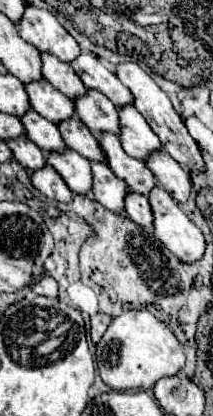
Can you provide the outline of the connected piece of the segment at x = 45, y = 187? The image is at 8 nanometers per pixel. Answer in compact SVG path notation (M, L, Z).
M46 165L38 171L34 171L30 175L32 179L32 185L42 193L46 195L48 199L56 199L56 201L62 201L62 203L70 203L74 193L70 191L68 193L68 185L64 183L64 179L58 175L58 171L52 167L52 165Z

